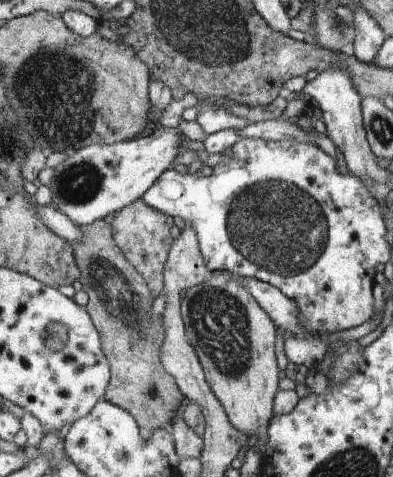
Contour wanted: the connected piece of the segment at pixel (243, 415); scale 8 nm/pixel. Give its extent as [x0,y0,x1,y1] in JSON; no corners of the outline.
[182,271,280,454]

